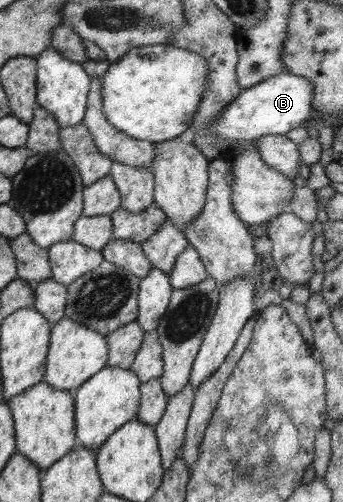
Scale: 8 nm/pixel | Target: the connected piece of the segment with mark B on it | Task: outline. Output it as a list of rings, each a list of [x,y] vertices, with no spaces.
[[[280,73],[243,92],[219,114],[211,126],[211,134],[227,140],[252,140],[264,135],[286,135],[312,119],[313,84],[303,76]]]

